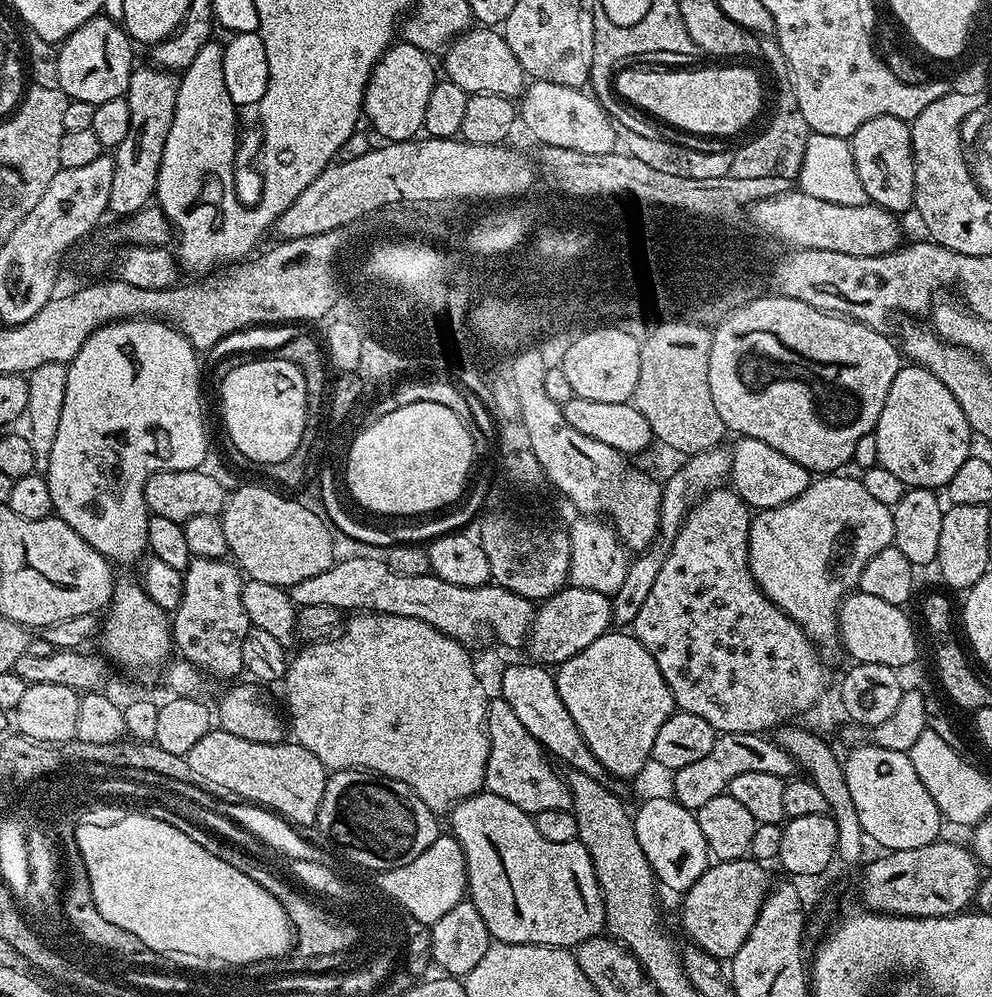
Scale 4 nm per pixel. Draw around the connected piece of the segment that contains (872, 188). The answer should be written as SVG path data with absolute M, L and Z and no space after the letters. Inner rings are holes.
M889 116L870 118L858 126L858 130L850 137L850 143L858 179L862 182L862 190L866 190L869 201L893 214L911 213L916 202L916 187L909 121Z

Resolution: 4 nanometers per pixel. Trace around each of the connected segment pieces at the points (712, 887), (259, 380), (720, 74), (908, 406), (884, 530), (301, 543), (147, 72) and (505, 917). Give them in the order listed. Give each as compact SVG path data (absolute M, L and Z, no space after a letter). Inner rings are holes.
M751 858L743 860L721 860L713 863L683 893L680 904L680 924L691 943L712 955L719 962L731 961L742 950L742 942L754 930L754 922L768 897L774 880L768 877L763 863Z
M251 358L245 365L224 374L220 380L220 408L224 411L224 432L233 440L236 450L241 451L256 466L282 462L297 454L307 424L306 378L302 378L302 370L279 358L268 359L272 358Z
M722 66L720 68L702 68L700 70L690 69L680 69L677 72L672 71L654 71L647 68L623 68L617 71L614 78L614 89L620 98L631 107L636 108L637 111L643 112L645 115L668 125L669 127L680 128L684 132L692 133L704 133L707 136L726 136L733 137L734 134L738 133L740 130L744 129L746 126L751 127L753 122L757 118L758 109L758 84L756 80L759 77L759 73L755 69L746 68L744 66Z
M913 363L902 366L894 382L890 382L890 394L886 394L886 406L882 406L874 435L878 442L879 467L890 470L890 474L902 478L906 486L914 488L943 489L973 451L974 433L966 422L966 414L962 414L962 406L954 402L954 394L950 394L930 370Z
M824 474L819 478L813 479L806 490L802 490L802 494L798 498L794 498L790 502L786 502L777 508L765 508L757 511L752 518L750 526L750 534L748 535L748 565L752 571L752 577L756 580L756 585L764 592L772 603L778 605L784 613L794 622L798 622L798 626L817 646L825 646L824 644L836 644L838 640L838 627L836 625L836 614L840 610L840 604L845 596L849 595L859 585L862 578L862 570L866 568L866 562L870 562L870 558L874 558L874 554L878 554L882 550L893 547L892 539L894 538L894 522L892 521L892 510L889 505L878 502L878 498L873 498L864 485L863 479L852 476L844 476L845 474Z
M244 484L233 492L231 489L220 521L222 530L226 530L231 559L247 579L270 582L270 586L291 590L298 582L322 574L322 570L335 561L333 533L329 525L317 516L306 505L288 496L279 496L256 484Z
M147 66L148 68L133 67L130 74L130 82L126 99L130 106L130 130L126 138L114 149L114 183L110 186L110 202L108 212L111 215L127 218L149 207L150 201L156 194L156 179L162 162L162 150L166 146L166 134L170 134L170 126L174 122L174 110L178 102L178 90L180 82L177 73L165 70L159 66Z
M481 790L475 796L460 801L455 808L451 809L452 816L451 835L462 846L464 851L464 861L468 871L467 899L472 901L472 905L482 914L482 922L486 922L486 930L492 935L493 941L502 944L537 944L543 948L567 948L575 949L577 945L601 935L605 931L604 926L604 899L600 893L600 883L594 874L594 862L590 862L590 854L586 854L586 846L582 846L579 840L570 842L549 842L547 838L542 838L538 834L538 826L535 819L529 813L518 810L514 802L506 802L506 798L498 798L498 794L487 790Z

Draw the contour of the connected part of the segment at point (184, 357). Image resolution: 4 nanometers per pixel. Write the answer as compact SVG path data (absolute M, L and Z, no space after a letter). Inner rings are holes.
M141 318L102 326L86 338L82 350L68 364L66 402L62 402L62 419L46 473L52 511L109 562L139 561L145 555L150 513L144 504L144 487L148 479L156 472L199 469L208 456L196 359L196 349L178 329L162 320Z

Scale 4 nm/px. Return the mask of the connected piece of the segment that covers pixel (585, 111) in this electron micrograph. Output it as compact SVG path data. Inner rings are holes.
M532 80L521 95L518 116L521 125L526 126L535 139L534 141L541 144L578 150L582 151L583 154L606 154L617 151L618 129L612 123L612 117L607 116L604 107L597 102L594 95L589 94L584 88L571 88L545 80Z

